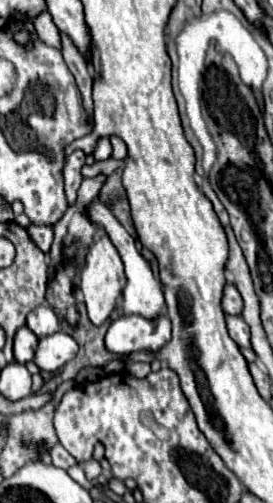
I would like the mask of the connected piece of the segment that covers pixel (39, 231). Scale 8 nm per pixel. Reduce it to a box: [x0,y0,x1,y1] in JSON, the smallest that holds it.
[28,224,54,254]

